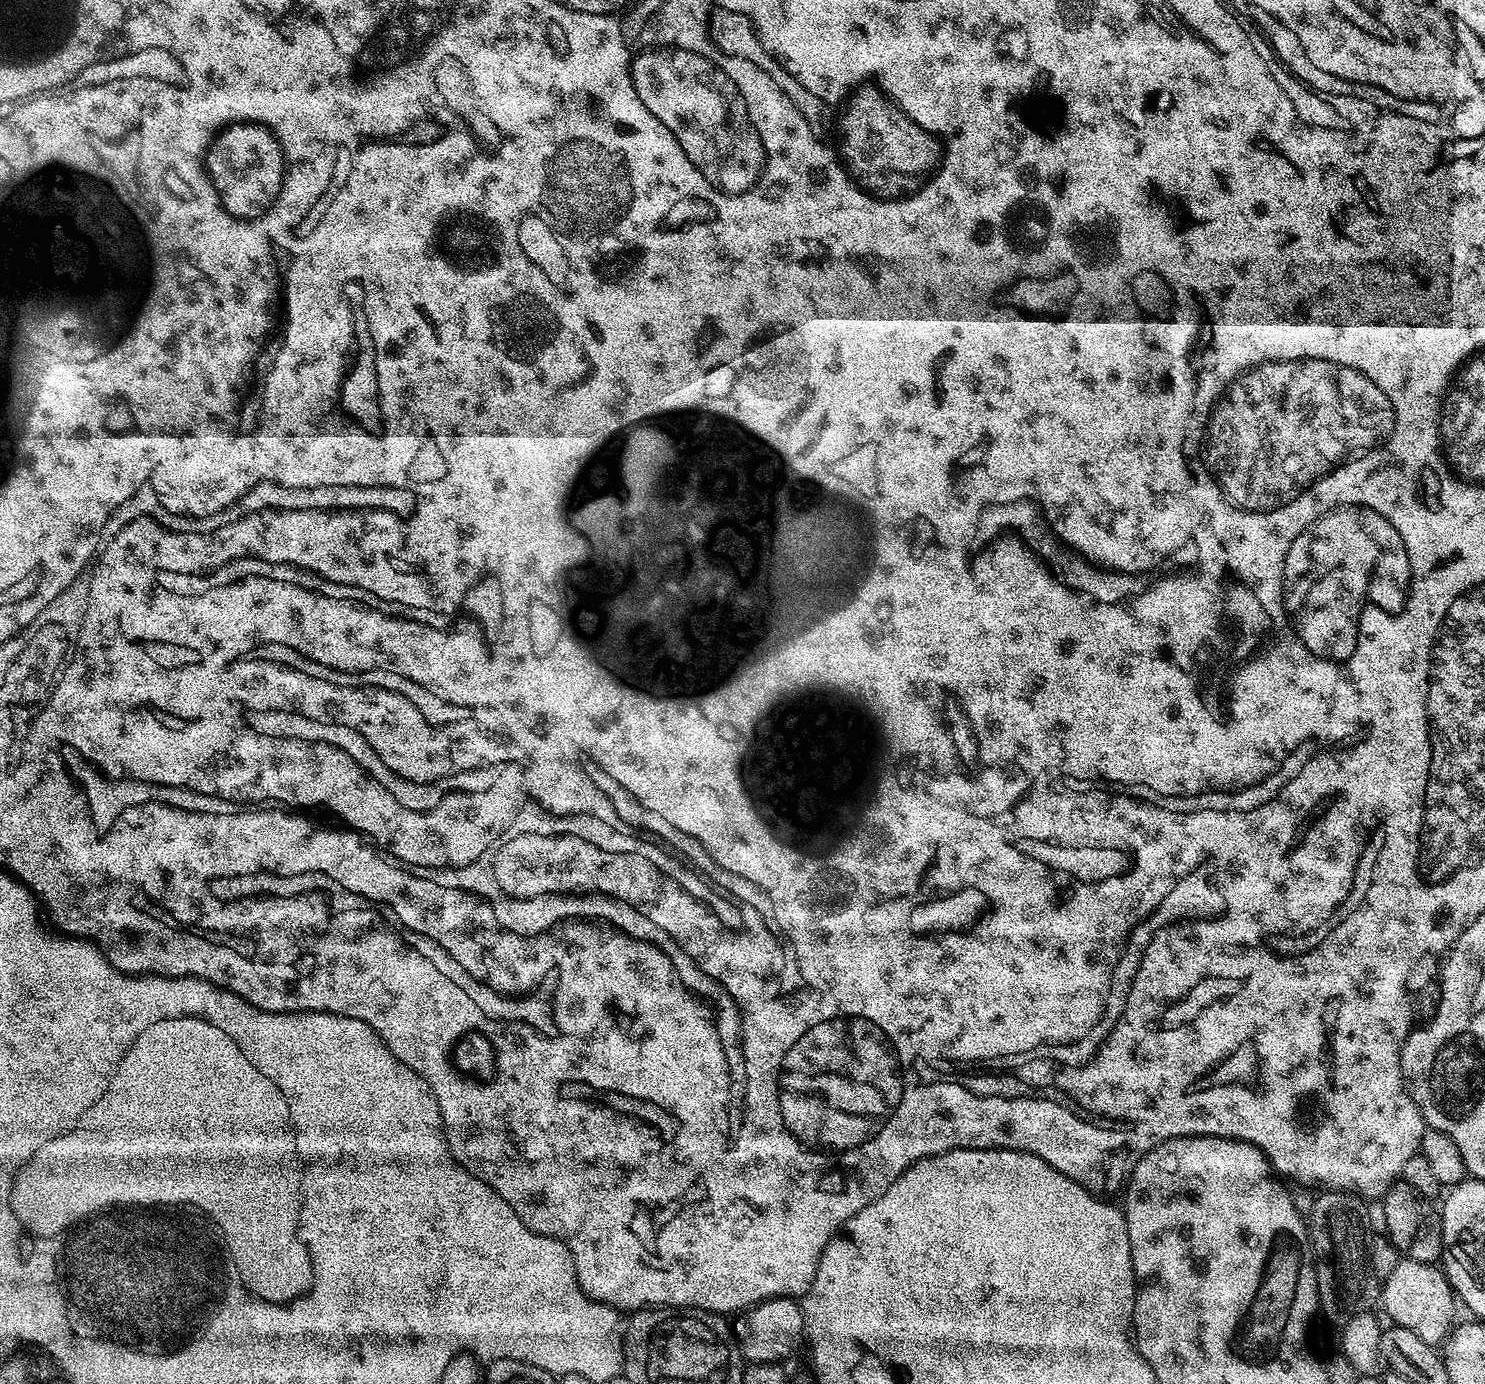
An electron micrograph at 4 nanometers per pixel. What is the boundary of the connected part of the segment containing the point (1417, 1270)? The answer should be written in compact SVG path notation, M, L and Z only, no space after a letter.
M1402 1258L1382 1284L1382 1305L1397 1328L1405 1328L1418 1334L1422 1342L1433 1346L1443 1345L1457 1323L1458 1300L1447 1275L1435 1263L1427 1264Z

